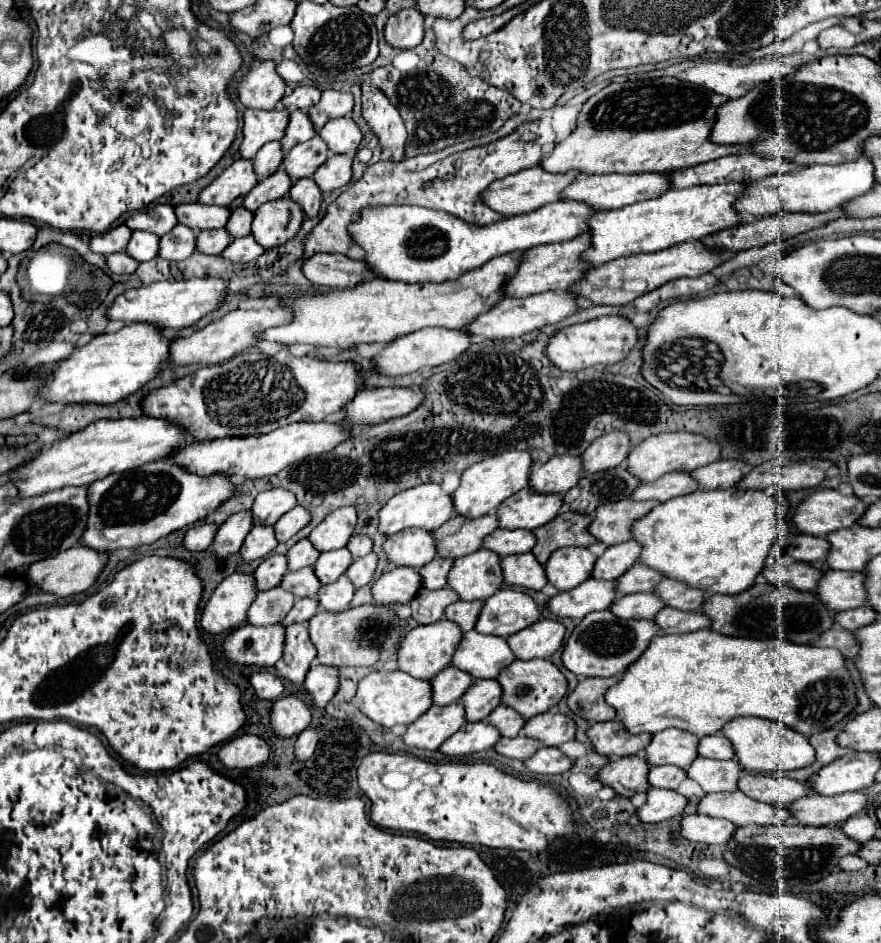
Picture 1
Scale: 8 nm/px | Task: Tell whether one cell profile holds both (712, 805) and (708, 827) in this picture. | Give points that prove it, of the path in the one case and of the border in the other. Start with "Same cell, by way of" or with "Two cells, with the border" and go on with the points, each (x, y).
Two cells, with the border (698, 813), (705, 814), (711, 817), (728, 819), (730, 822), (734, 822), (734, 824), (739, 827)

